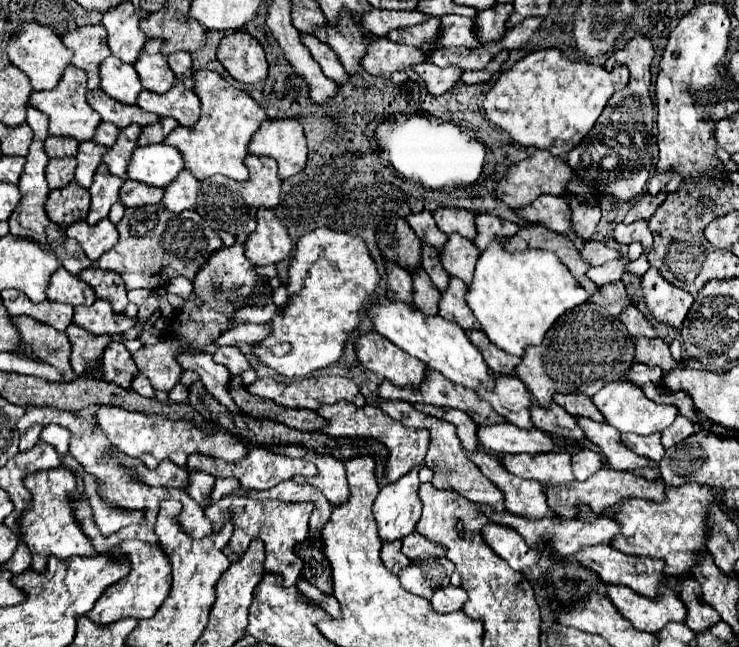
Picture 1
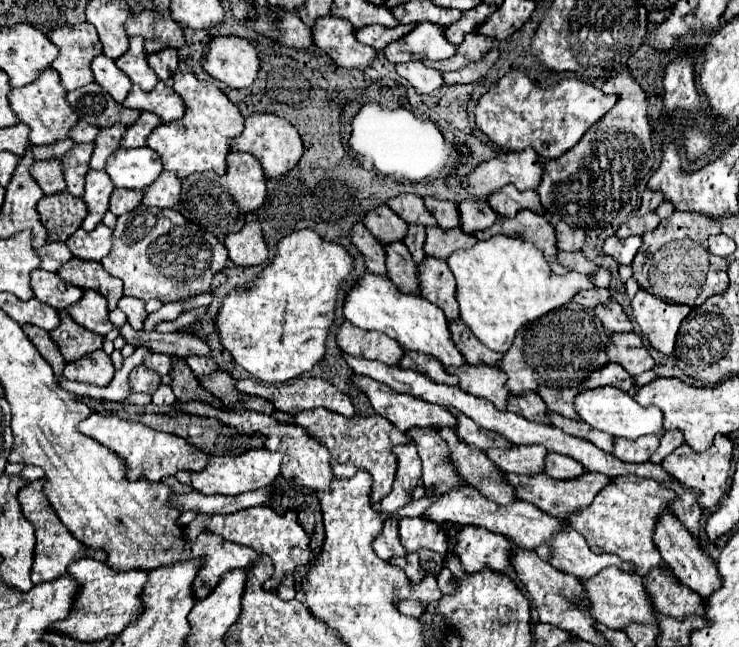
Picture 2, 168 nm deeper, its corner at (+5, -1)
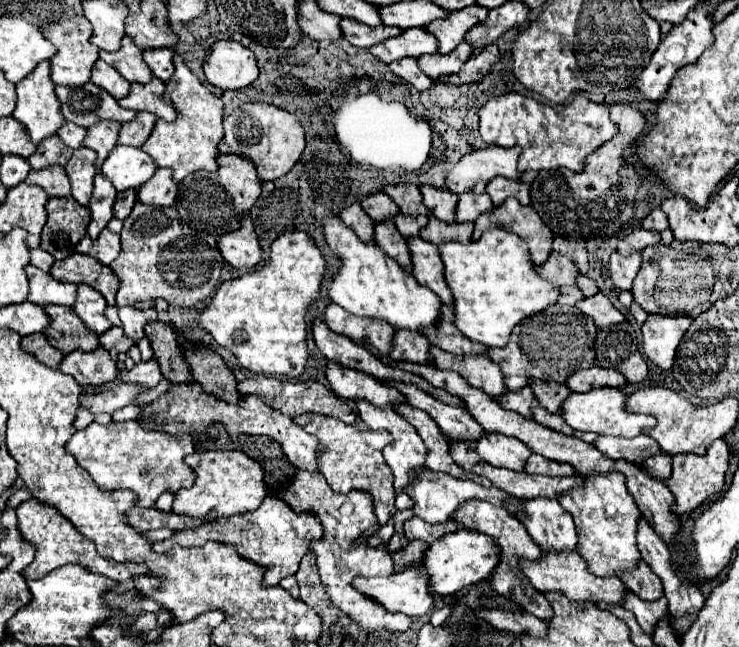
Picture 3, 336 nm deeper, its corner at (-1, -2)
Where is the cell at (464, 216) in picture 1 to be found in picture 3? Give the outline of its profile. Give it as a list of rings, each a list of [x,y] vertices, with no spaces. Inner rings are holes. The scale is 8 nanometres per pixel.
[[[422,185],[420,191],[422,191],[422,197],[424,197],[426,209],[436,219],[440,219],[444,223],[454,223],[456,205],[458,205],[456,193],[450,193],[448,189],[438,189],[438,187],[432,187],[432,185]]]

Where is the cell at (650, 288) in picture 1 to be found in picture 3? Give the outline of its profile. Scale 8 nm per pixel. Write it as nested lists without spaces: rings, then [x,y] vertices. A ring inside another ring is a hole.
[[[648,315],[646,323],[642,325],[642,345],[644,355],[660,369],[668,371],[674,363],[676,347],[690,327],[690,317],[668,317],[668,315]]]

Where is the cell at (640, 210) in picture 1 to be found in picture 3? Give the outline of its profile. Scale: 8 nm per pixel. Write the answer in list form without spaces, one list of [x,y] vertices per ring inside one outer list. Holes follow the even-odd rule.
[[[636,229],[636,231],[632,231],[630,235],[626,235],[620,243],[618,243],[618,249],[620,249],[620,253],[622,255],[632,255],[632,253],[640,253],[640,251],[644,251],[646,247],[652,247],[652,245],[656,245],[660,241],[660,233],[656,233],[656,231],[646,231],[646,229]]]

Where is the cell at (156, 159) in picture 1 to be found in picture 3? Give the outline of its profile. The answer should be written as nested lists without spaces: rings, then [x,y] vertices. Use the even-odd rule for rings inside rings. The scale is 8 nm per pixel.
[[[116,145],[100,167],[100,173],[110,179],[116,191],[126,191],[138,189],[146,179],[150,179],[150,175],[154,175],[156,169],[156,163],[140,147]]]

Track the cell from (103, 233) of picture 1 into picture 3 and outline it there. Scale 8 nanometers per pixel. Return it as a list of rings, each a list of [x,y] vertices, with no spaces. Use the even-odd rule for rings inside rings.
[[[104,229],[100,233],[98,239],[90,239],[88,235],[78,243],[76,247],[78,253],[84,253],[84,255],[90,255],[94,257],[96,261],[100,261],[102,265],[110,265],[118,253],[120,253],[120,235]]]

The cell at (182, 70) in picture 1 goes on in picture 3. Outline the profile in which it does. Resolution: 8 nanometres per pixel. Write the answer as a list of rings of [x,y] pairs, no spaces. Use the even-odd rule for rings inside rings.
[[[146,49],[144,51],[144,61],[148,63],[148,67],[152,69],[152,73],[162,79],[164,83],[172,77],[174,73],[174,65],[172,65],[172,57],[174,57],[174,51],[172,49]]]

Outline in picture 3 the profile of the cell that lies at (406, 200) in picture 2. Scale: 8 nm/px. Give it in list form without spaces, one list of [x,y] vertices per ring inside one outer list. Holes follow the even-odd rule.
[[[412,183],[386,185],[382,191],[396,201],[396,205],[400,207],[402,213],[414,215],[414,217],[416,215],[430,215],[430,211],[426,211],[426,207],[422,203],[422,195],[416,185],[412,185]]]

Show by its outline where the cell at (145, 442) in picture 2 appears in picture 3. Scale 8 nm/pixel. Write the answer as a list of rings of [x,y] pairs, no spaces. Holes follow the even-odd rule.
[[[136,421],[98,425],[90,423],[86,429],[76,431],[66,445],[80,467],[84,467],[102,491],[128,489],[136,495],[138,507],[154,507],[156,499],[164,493],[176,493],[182,487],[192,487],[194,471],[186,467],[184,457],[194,451],[192,439],[170,439],[158,431],[144,431]]]

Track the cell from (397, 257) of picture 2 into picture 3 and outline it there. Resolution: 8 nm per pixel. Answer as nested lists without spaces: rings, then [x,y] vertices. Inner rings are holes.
[[[390,219],[378,221],[374,225],[374,243],[382,247],[392,259],[398,259],[398,263],[406,267],[406,271],[410,271],[410,253],[406,251],[406,241]]]

